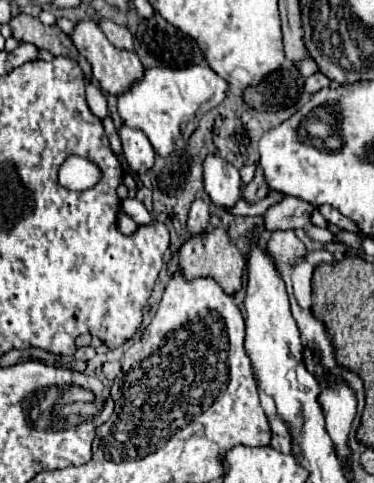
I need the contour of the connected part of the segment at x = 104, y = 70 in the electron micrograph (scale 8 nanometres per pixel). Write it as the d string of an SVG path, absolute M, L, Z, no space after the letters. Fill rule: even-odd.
M84 19L84 21L78 21L70 39L74 41L76 49L80 51L80 55L84 55L88 59L88 63L92 65L92 75L94 79L100 83L100 87L106 91L106 93L112 93L112 95L122 95L134 81L138 81L144 73L144 67L138 59L138 55L134 51L126 51L126 49L118 49L114 47L106 35L102 33L100 25L92 19Z

